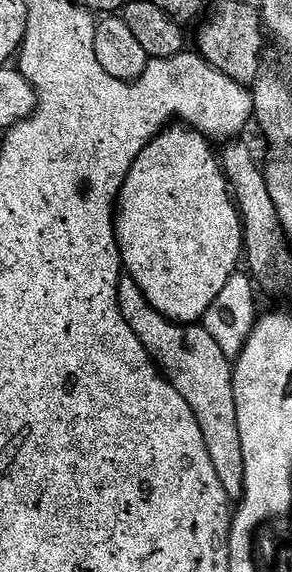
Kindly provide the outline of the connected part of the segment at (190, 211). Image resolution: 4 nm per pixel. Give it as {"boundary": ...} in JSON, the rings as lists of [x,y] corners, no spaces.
{"boundary":[[[167,127],[152,138],[132,163],[118,194],[116,232],[122,253],[125,276],[136,279],[136,287],[144,291],[144,299],[168,319],[181,325],[192,325],[205,318],[208,307],[216,303],[216,295],[224,291],[228,279],[239,272],[244,257],[242,218],[232,196],[229,181],[222,172],[219,154],[211,142],[189,127]]]}

